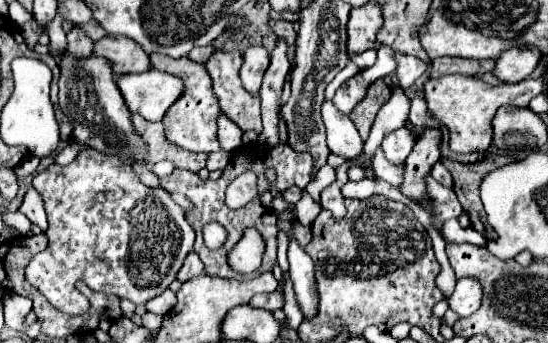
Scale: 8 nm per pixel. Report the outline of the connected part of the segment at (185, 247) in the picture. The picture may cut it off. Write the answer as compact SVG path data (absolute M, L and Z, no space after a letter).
M85 148L71 164L51 164L47 170L37 174L33 178L33 188L45 202L49 218L49 246L29 260L25 278L57 310L65 314L81 315L90 307L89 300L75 287L77 280L83 280L91 290L115 294L119 298L131 300L133 304L145 304L167 290L183 266L185 256L193 250L195 232L187 224L183 208L177 206L165 190L145 186L133 168L115 156Z

